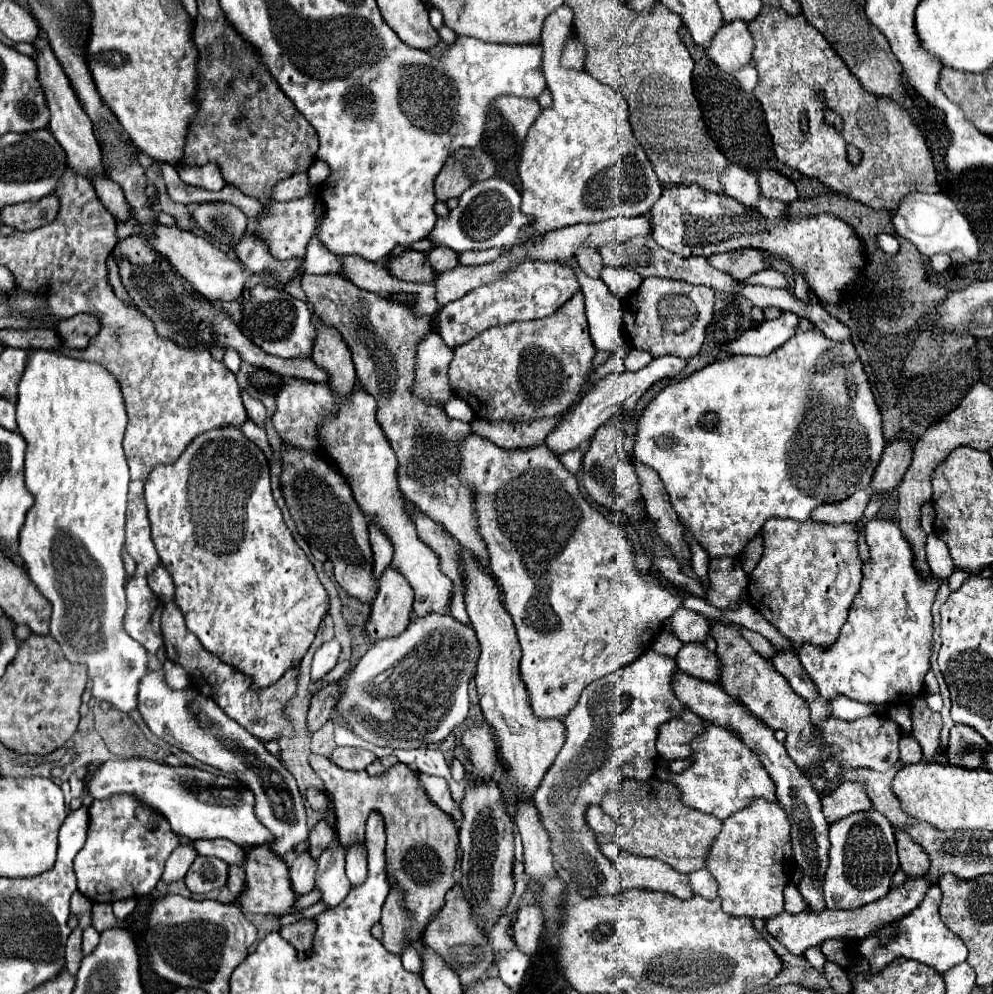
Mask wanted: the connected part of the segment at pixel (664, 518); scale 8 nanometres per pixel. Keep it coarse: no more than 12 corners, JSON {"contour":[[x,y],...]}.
{"contour":[[638,463],[640,495],[676,559],[688,559],[684,527],[656,471]]}

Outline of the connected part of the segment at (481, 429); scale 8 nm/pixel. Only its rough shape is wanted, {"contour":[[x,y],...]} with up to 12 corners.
{"contour":[[472,421],[472,431],[502,449],[540,445],[554,423]]}

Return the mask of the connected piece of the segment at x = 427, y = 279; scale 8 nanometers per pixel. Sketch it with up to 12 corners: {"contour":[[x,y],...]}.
{"contour":[[406,251],[388,263],[402,281],[434,283],[422,251]]}

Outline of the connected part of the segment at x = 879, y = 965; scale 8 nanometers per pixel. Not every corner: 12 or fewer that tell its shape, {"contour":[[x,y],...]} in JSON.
{"contour":[[942,889],[852,947],[876,975],[898,957],[938,973],[968,949],[940,919]]}

